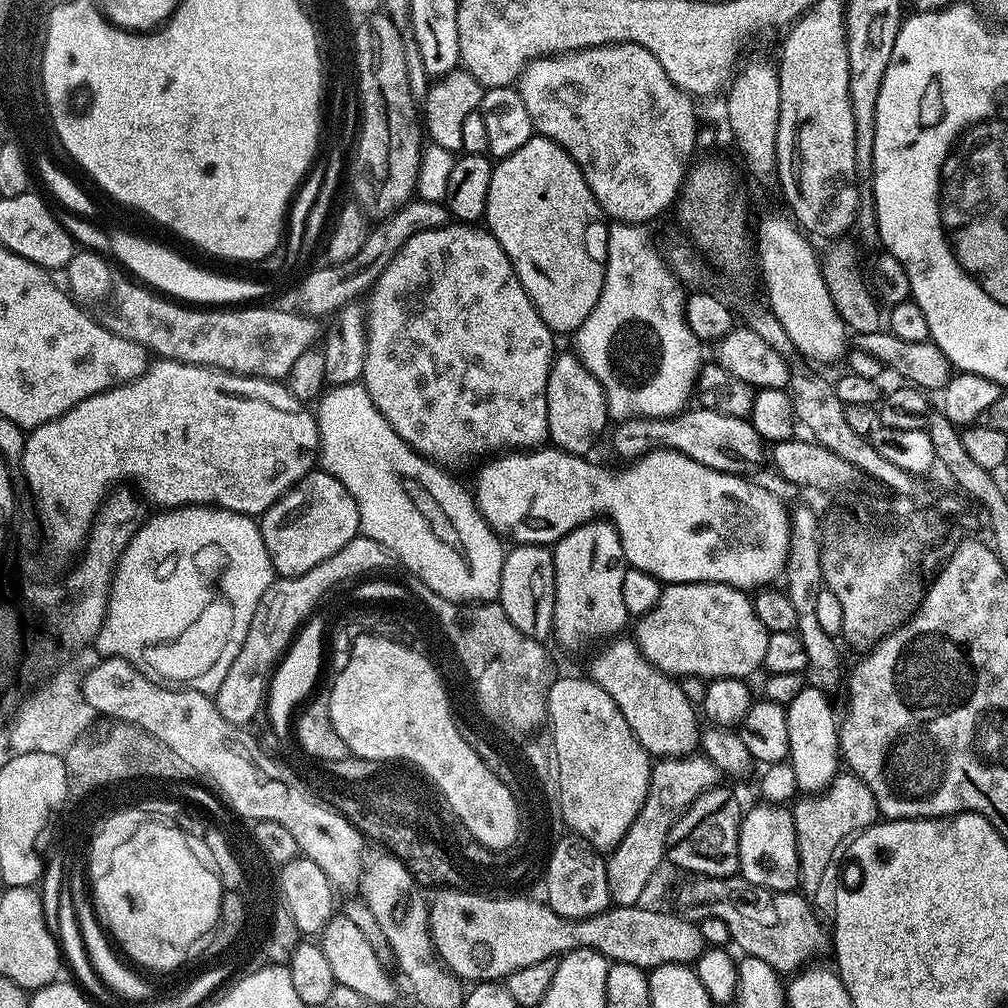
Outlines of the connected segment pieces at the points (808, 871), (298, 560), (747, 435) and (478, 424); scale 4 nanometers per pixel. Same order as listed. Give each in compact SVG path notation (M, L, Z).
M844 770L835 776L821 792L801 795L791 805L791 809L794 818L794 834L798 842L799 891L811 904L817 920L831 921L832 904L836 901L837 893L837 889L832 888L836 859L839 858L840 852L842 856L842 849L853 836L857 836L872 824L877 823L878 813L874 794L870 794L862 778L855 776L851 770Z
M313 470L303 476L278 502L274 502L274 506L264 511L258 523L272 559L273 573L280 578L301 576L306 570L314 570L318 562L326 562L330 554L338 554L338 550L360 532L358 506L350 490L323 470Z
M692 407L677 412L675 416L619 421L615 425L616 429L611 429L613 450L624 462L631 462L656 448L669 448L694 458L694 462L702 462L702 466L733 474L747 473L746 470L751 464L758 463L763 456L765 459L765 441L760 439L758 430L754 430L751 419L734 418L730 414L718 414L718 410Z
M453 230L423 232L414 234L394 254L390 266L382 270L382 274L370 289L372 302L367 303L368 315L368 349L366 350L366 366L362 383L370 394L374 406L394 426L398 438L406 442L412 449L427 458L431 463L441 466L456 464L467 456L476 456L479 452L496 450L530 450L548 440L548 419L546 418L546 382L550 374L550 366L554 359L552 340L554 333L548 329L546 322L538 314L538 310L530 302L518 274L514 274L514 266L510 258L502 250L502 246L491 232L481 230L476 236L476 264L460 264L460 236Z

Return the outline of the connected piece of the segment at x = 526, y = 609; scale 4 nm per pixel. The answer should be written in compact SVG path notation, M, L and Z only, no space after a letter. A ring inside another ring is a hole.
M516 544L504 553L502 562L502 582L499 603L506 610L506 618L522 630L531 640L547 641L554 629L554 558L552 548L542 544Z

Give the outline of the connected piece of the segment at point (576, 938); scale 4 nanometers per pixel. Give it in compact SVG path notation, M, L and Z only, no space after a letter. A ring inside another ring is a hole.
M457 890L437 891L436 897L430 900L428 907L428 933L439 963L464 982L483 982L486 980L503 981L514 970L522 966L534 966L542 958L557 958L565 952L579 948L593 948L601 952L607 960L618 964L638 966L651 970L667 964L691 965L697 960L706 947L699 923L683 920L673 911L655 912L645 906L618 908L609 906L605 912L587 916L581 920L568 920L553 910L543 899L531 900L528 896L508 896L512 894L481 894Z

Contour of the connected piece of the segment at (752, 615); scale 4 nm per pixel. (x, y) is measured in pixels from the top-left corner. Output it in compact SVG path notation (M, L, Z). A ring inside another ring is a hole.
M668 584L661 591L658 606L647 612L646 615L639 617L635 621L636 633L634 639L636 645L642 650L644 657L650 661L658 670L665 672L667 676L679 678L682 676L703 676L705 678L715 678L725 676L726 678L752 678L756 671L763 669L764 659L766 658L766 646L769 638L769 631L766 626L762 626L762 622L758 618L758 614L752 605L752 596L747 591L739 588L732 588L729 584Z

